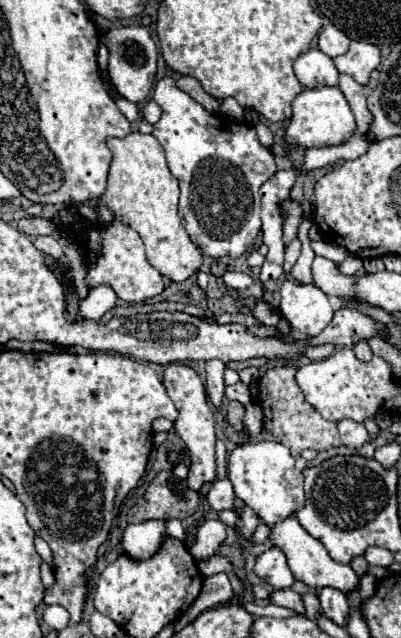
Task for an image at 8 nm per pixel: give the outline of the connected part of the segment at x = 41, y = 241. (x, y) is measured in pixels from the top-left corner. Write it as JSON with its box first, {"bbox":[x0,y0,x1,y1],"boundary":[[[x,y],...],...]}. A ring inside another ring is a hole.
{"bbox":[36,236,64,258],"boundary":[[[38,236],[38,238],[36,238],[36,248],[38,248],[40,252],[52,256],[52,258],[62,258],[62,256],[64,256],[60,242],[58,242],[56,238],[52,238],[52,236]]]}

